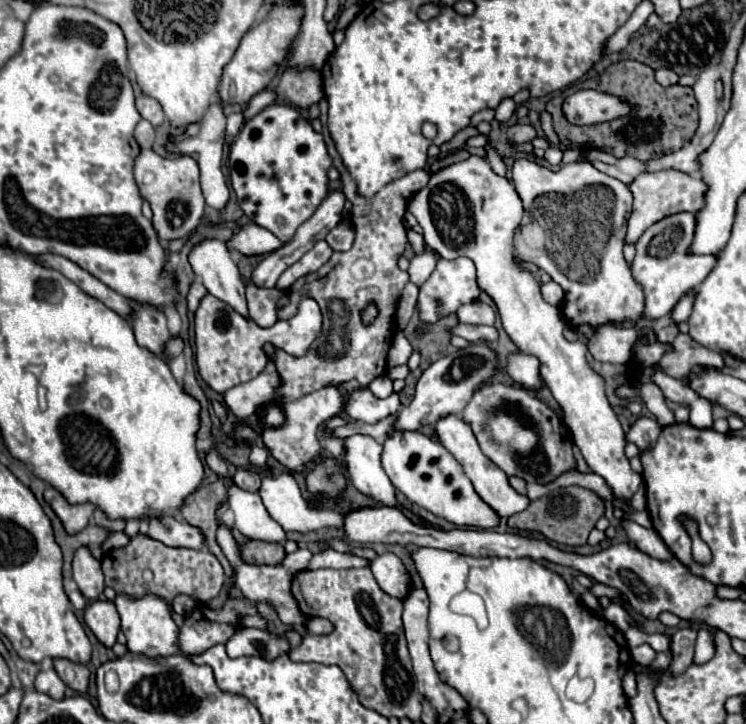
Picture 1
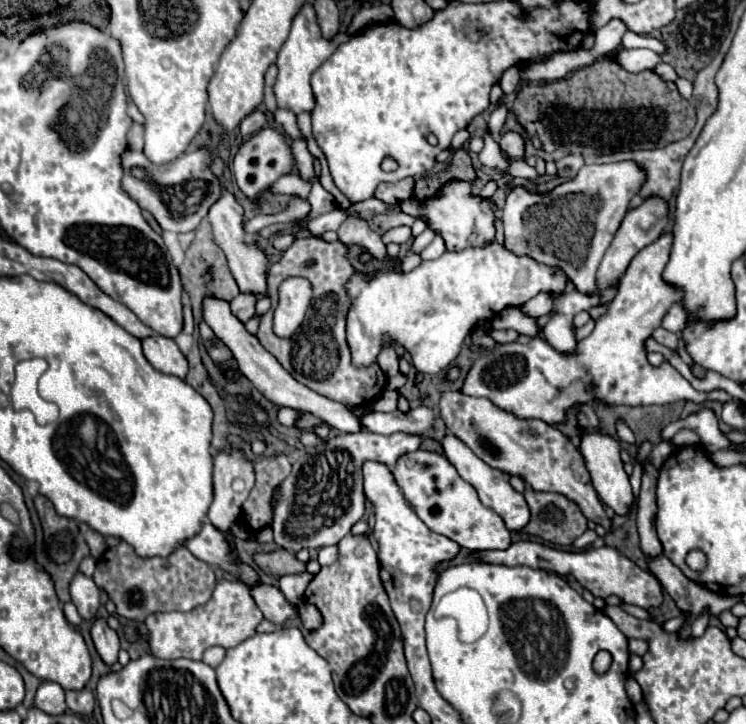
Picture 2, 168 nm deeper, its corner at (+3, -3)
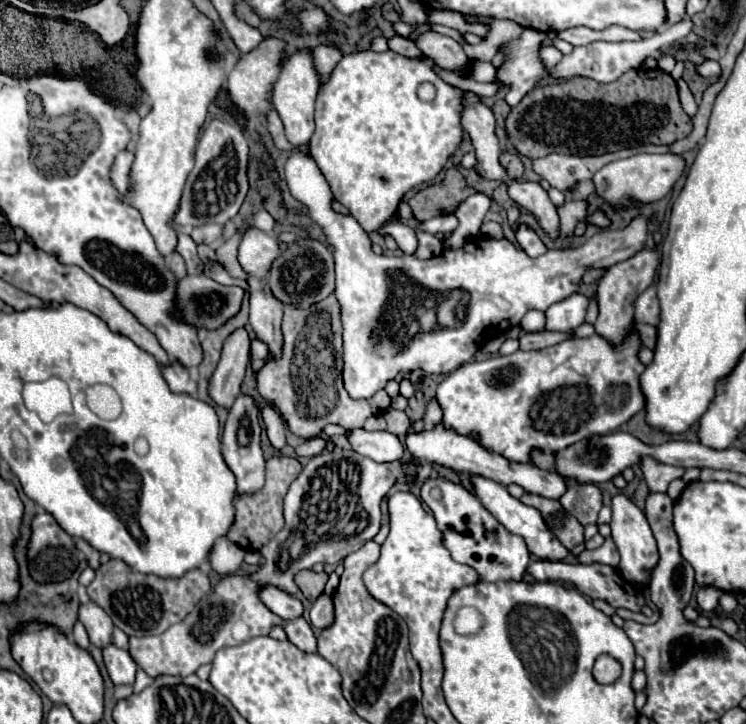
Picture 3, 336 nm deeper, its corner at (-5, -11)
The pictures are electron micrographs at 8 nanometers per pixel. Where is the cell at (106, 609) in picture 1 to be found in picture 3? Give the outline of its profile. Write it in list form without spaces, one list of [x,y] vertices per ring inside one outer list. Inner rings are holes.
[[[115,645],[105,647],[103,649],[103,659],[105,659],[105,667],[109,671],[109,677],[115,685],[133,685],[135,683],[135,675],[137,675],[137,665],[131,659],[131,655]]]

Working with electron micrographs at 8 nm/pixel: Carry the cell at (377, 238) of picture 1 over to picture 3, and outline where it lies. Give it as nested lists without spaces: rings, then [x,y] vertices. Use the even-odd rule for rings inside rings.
[[[329,295],[323,299],[321,305],[315,305],[307,311],[299,311],[295,307],[287,307],[283,315],[283,335],[285,335],[285,345],[283,345],[283,363],[271,363],[267,361],[265,367],[257,375],[257,389],[259,395],[271,403],[279,415],[283,417],[287,429],[301,437],[301,439],[313,439],[317,437],[325,425],[341,425],[345,429],[355,429],[361,427],[363,421],[371,415],[381,415],[389,409],[391,399],[385,391],[377,391],[371,399],[355,401],[347,395],[341,379],[341,319],[339,319],[339,303],[335,295]]]

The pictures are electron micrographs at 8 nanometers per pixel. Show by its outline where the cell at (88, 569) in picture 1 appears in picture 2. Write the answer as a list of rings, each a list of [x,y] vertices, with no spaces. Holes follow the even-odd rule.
[[[77,571],[71,581],[71,601],[83,619],[93,619],[101,603],[101,591],[91,577]]]

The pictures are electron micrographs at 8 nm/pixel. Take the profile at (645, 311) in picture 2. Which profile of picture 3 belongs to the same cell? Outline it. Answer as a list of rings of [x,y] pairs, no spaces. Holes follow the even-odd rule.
[[[631,333],[631,343],[627,343],[627,347],[607,347],[607,343],[603,343],[603,339],[599,339],[599,335],[593,335],[587,339],[569,339],[569,341],[563,341],[559,345],[539,349],[539,351],[515,351],[511,355],[491,355],[485,361],[469,361],[465,365],[461,365],[459,369],[455,369],[453,373],[449,373],[437,387],[437,401],[445,413],[443,425],[447,429],[453,429],[455,433],[459,433],[463,437],[473,435],[473,439],[481,447],[485,447],[497,455],[503,455],[505,459],[509,459],[513,463],[529,463],[531,461],[531,449],[535,449],[535,447],[543,453],[555,453],[555,451],[561,451],[563,447],[567,447],[571,443],[577,443],[579,439],[585,439],[591,435],[611,433],[643,409],[643,395],[639,395],[639,371],[643,371],[645,365],[639,363],[639,359],[635,355],[635,347],[641,347],[637,333]]]

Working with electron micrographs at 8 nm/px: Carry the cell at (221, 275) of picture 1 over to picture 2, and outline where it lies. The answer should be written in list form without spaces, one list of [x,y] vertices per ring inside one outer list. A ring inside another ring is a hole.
[[[207,295],[203,299],[203,317],[207,321],[207,325],[213,329],[213,333],[217,335],[219,341],[223,341],[235,361],[237,361],[237,367],[239,371],[275,405],[279,407],[289,407],[289,409],[295,409],[295,411],[307,411],[315,417],[319,417],[321,421],[325,421],[327,425],[343,431],[343,433],[355,433],[355,431],[361,431],[361,423],[359,423],[359,417],[355,417],[347,407],[343,407],[341,403],[335,403],[335,401],[329,401],[325,399],[323,395],[315,393],[313,389],[309,389],[307,385],[299,383],[285,367],[281,367],[281,363],[259,343],[259,339],[255,335],[251,335],[247,329],[245,329],[245,323],[241,323],[233,311],[231,311],[231,305],[229,301],[225,299],[219,299],[219,297],[213,297],[213,295]]]

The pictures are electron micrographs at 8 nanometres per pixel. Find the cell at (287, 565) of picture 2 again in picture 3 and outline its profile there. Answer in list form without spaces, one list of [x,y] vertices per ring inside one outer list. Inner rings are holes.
[[[301,571],[295,577],[295,583],[299,585],[299,589],[303,591],[303,595],[313,603],[325,589],[329,575],[327,573],[315,573],[315,571]]]

